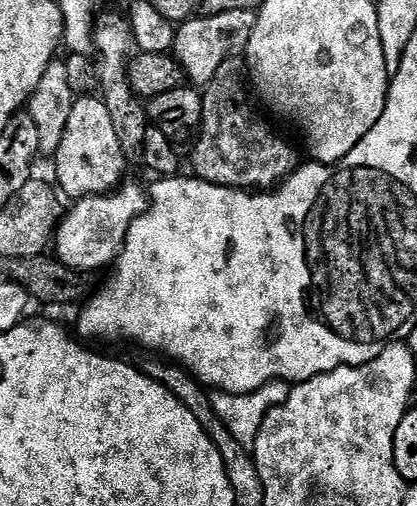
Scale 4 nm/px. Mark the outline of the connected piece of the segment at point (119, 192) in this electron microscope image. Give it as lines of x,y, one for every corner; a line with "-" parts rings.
126,181
109,195
89,195
87,199
79,199
72,206
71,211
65,214
63,221
55,234
54,250
57,258
65,264
81,273
88,271
98,271
101,267
109,268
117,260
118,254
122,251
122,246
126,244
128,229
142,216
148,206
148,191
145,186
138,183

